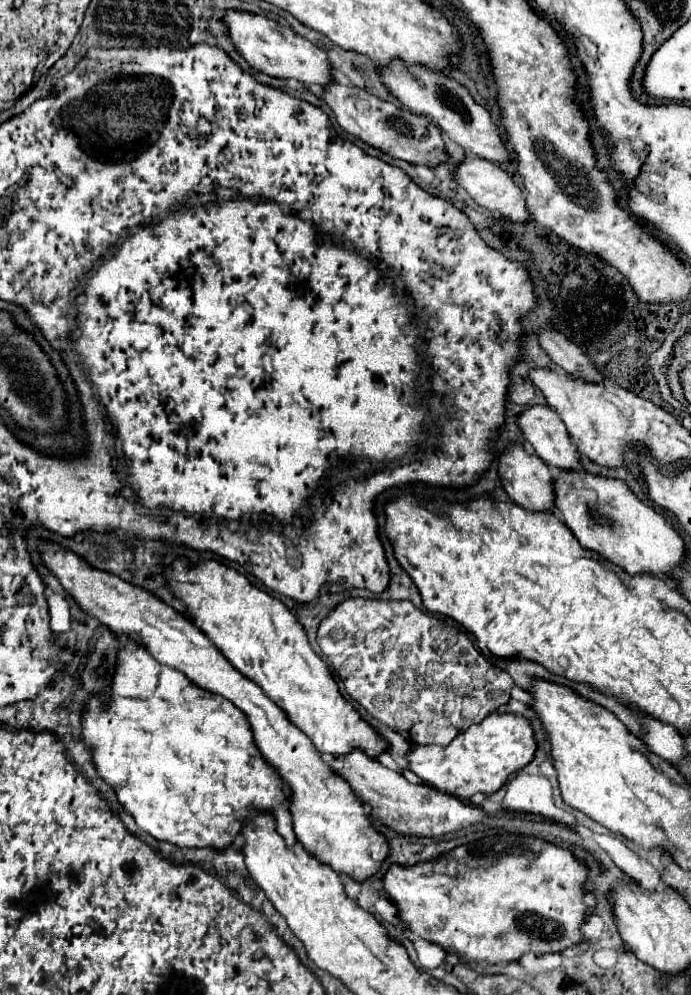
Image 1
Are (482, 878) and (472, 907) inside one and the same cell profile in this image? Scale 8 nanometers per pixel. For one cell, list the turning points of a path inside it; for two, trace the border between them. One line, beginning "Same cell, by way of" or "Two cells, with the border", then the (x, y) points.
Same cell, by way of (475, 911)

